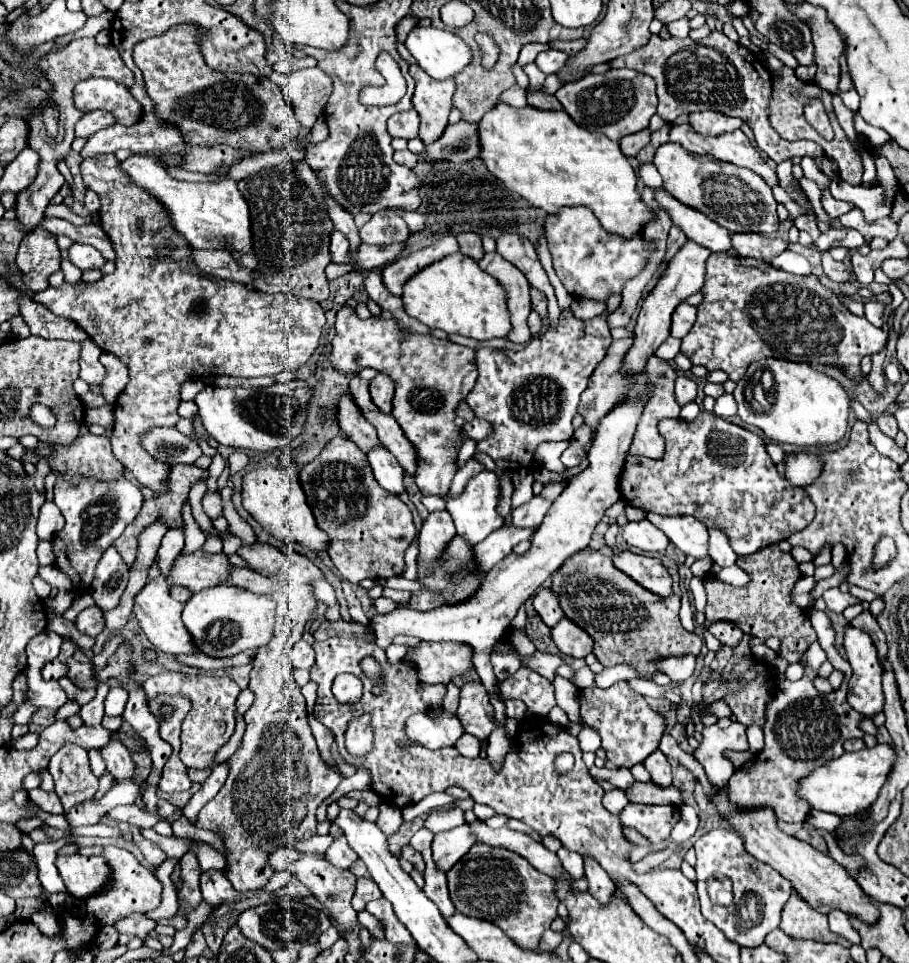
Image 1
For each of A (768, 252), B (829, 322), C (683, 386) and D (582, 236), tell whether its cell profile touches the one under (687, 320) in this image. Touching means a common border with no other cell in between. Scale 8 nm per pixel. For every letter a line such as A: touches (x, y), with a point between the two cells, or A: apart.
A: apart
B: touches (692, 325)
C: apart
D: apart

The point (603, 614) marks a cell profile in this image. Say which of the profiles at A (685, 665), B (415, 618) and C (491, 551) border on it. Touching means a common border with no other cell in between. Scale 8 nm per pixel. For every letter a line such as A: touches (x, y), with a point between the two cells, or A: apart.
A: touches (672, 656)
B: touches (568, 558)
C: apart

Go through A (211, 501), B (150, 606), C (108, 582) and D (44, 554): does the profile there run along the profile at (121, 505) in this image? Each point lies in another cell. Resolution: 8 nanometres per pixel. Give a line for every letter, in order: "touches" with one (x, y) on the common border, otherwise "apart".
A: apart
B: apart
C: touches (96, 566)
D: touches (53, 552)

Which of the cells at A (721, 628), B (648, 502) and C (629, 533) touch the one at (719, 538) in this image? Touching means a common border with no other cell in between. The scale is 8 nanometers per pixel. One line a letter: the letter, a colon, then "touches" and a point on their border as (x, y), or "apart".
A: apart
B: touches (726, 536)
C: apart

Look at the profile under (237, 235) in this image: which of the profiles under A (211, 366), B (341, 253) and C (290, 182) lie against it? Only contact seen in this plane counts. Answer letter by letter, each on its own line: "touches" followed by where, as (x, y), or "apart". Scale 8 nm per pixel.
A: touches (157, 201)
B: apart
C: touches (249, 214)

